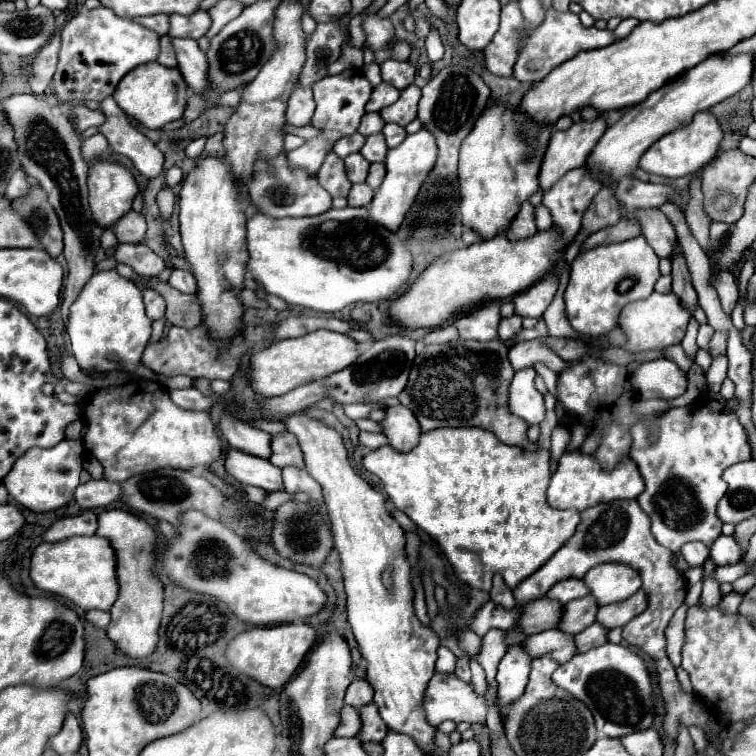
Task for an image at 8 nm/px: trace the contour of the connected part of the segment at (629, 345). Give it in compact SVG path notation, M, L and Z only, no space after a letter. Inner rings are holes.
M654 291L644 301L632 301L620 311L620 317L618 317L618 327L626 335L624 349L632 351L632 353L640 353L640 351L652 351L652 349L664 349L664 347L676 345L682 341L690 317L692 315L688 311L684 311L680 301L676 299L676 295L672 295L672 293L662 295L662 293Z

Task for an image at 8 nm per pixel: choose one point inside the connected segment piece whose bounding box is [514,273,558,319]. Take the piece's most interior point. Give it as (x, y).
(531, 303)

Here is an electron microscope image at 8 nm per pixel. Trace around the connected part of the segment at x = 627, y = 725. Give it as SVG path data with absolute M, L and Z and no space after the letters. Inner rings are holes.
M606 643L592 651L578 653L552 673L552 681L590 707L598 735L624 737L632 731L650 729L654 723L656 695L646 661L626 645Z

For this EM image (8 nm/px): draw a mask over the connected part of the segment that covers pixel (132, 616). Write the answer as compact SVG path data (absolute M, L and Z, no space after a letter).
M110 509L100 513L98 517L98 531L112 541L118 559L118 585L120 593L116 603L112 605L112 621L106 629L108 637L116 643L116 647L134 659L150 657L156 651L158 629L160 629L160 615L162 615L162 599L164 587L162 581L154 573L154 547L156 547L156 533L154 529L138 515L128 513L124 509Z

